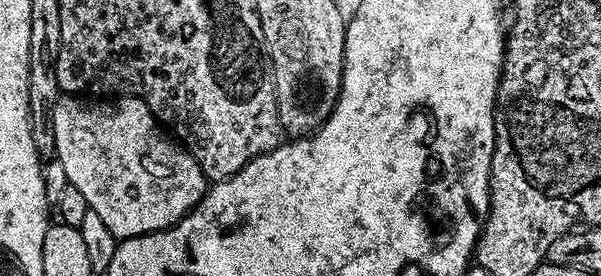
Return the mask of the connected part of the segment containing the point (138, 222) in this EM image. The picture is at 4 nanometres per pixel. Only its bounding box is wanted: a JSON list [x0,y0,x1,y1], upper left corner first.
[53,94,207,241]

